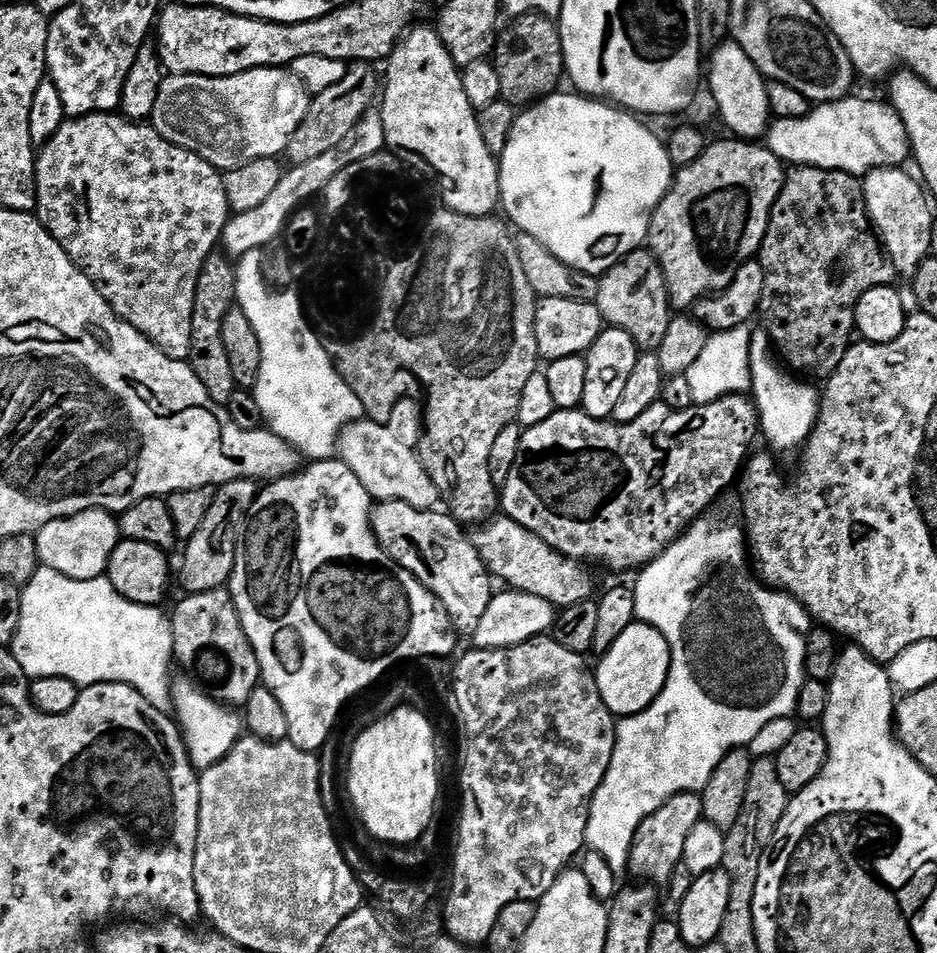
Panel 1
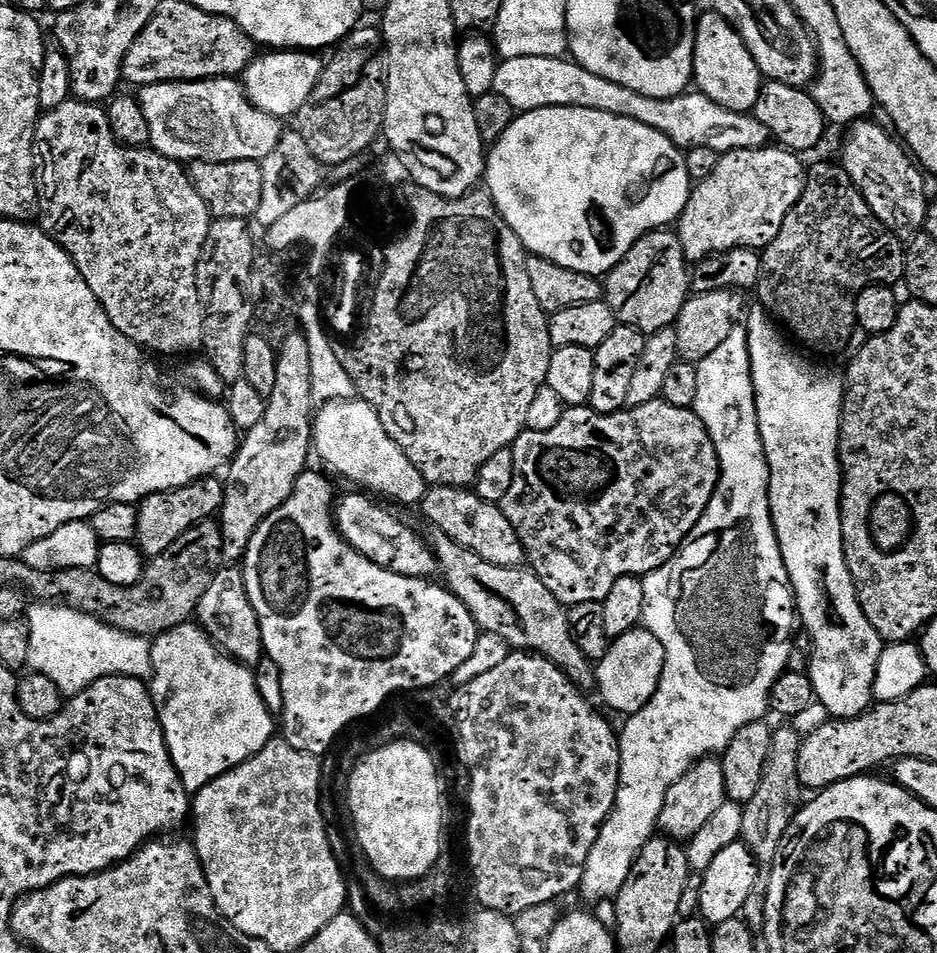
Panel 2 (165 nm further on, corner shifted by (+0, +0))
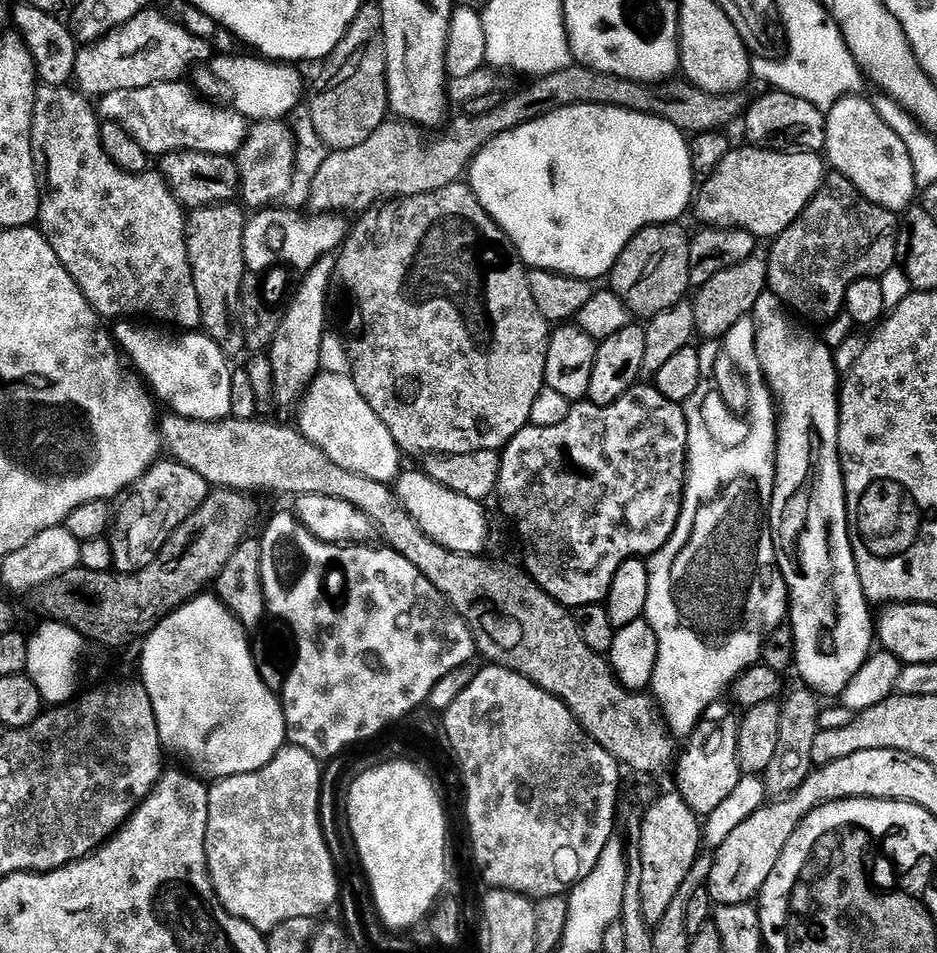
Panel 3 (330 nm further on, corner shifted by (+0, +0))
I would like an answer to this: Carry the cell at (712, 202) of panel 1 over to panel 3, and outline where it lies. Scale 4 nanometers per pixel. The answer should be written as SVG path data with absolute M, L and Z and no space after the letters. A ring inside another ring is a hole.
M755 146L733 147L722 166L699 185L694 212L701 225L741 228L758 238L781 236L806 210L826 179L826 160L819 152L773 152Z

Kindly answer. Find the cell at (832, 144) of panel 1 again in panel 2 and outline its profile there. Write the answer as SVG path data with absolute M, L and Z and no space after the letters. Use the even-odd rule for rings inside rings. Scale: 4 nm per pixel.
M527 56L501 59L496 66L492 91L502 94L502 98L506 98L506 102L510 102L517 113L543 108L585 108L602 110L618 118L630 118L634 122L642 122L642 126L658 130L681 150L707 146L709 150L723 154L756 148L758 144L755 115L726 110L726 106L718 106L718 102L706 98L699 90L689 90L683 96L665 100L646 98L646 94L638 94L638 90L626 90L626 86L610 82L610 78L598 78L598 74L590 74L590 70L571 58Z

